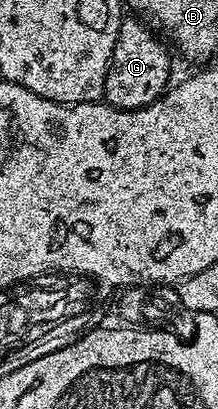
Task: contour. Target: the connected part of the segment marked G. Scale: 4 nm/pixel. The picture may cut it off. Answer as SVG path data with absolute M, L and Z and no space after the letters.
M136 17L128 18L121 22L118 37L114 41L114 53L110 57L103 97L103 102L123 111L133 111L159 99L168 90L168 78L172 75L172 59L168 56L169 44L147 23Z

